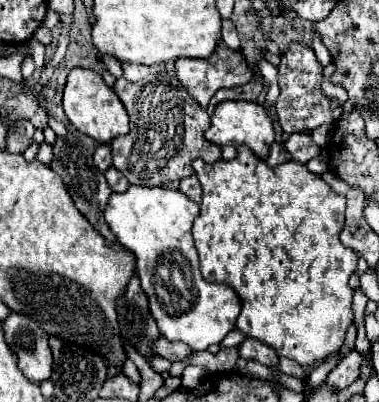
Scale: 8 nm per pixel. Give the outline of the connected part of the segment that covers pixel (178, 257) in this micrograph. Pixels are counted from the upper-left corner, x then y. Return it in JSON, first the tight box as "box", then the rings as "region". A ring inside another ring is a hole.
{"box":[103,185,241,351],"region":[[[129,185],[125,193],[111,193],[107,207],[103,211],[105,223],[117,237],[117,241],[135,253],[137,257],[137,275],[143,291],[149,297],[149,309],[159,325],[159,331],[169,341],[183,341],[195,351],[205,351],[211,345],[219,345],[229,331],[235,329],[235,321],[241,313],[241,301],[229,285],[207,283],[199,271],[197,249],[193,247],[191,225],[199,215],[199,205],[185,197],[181,191],[165,187],[141,187]]]}

